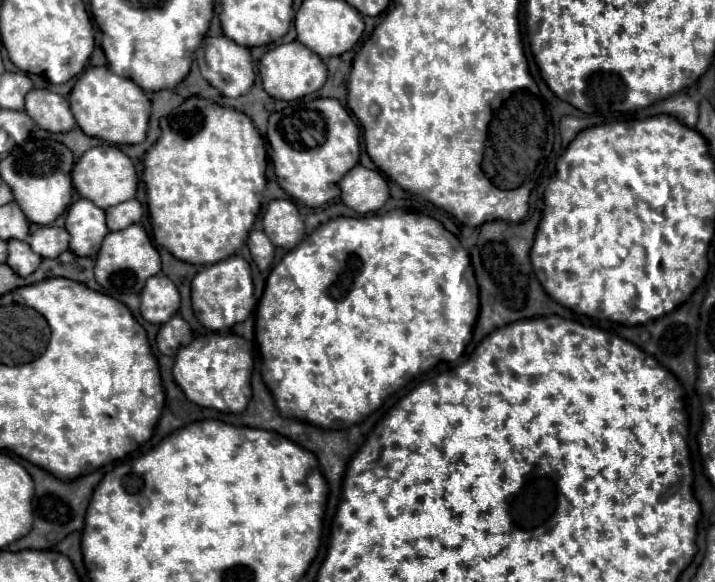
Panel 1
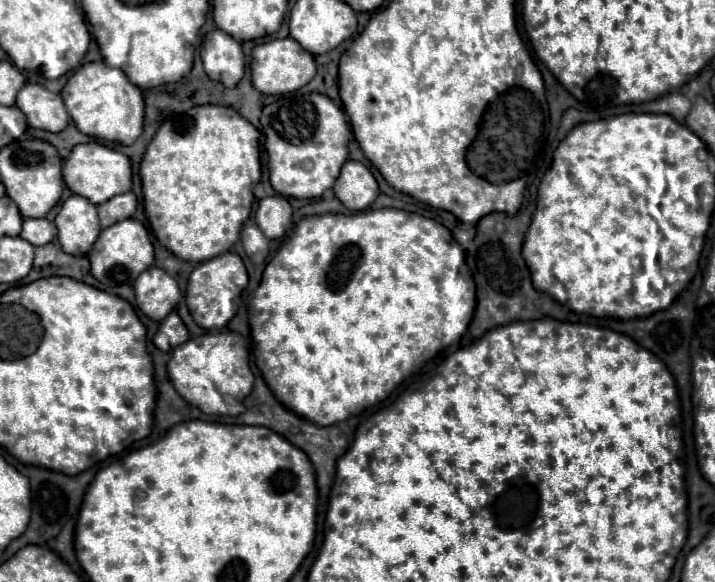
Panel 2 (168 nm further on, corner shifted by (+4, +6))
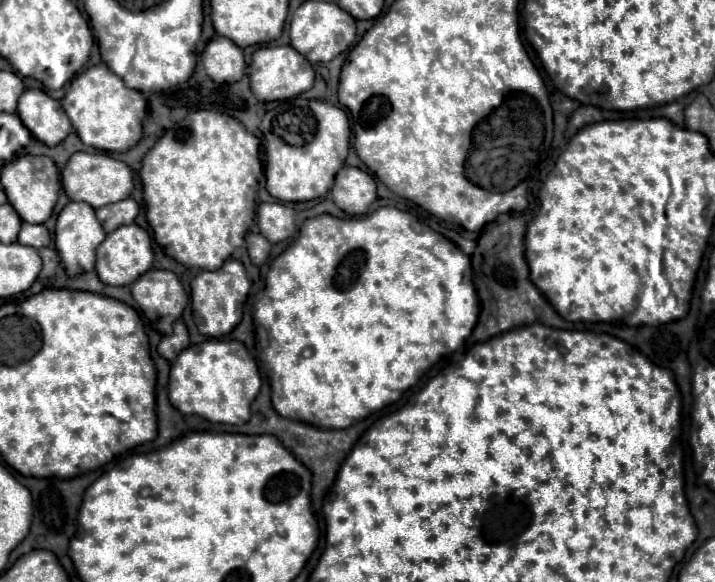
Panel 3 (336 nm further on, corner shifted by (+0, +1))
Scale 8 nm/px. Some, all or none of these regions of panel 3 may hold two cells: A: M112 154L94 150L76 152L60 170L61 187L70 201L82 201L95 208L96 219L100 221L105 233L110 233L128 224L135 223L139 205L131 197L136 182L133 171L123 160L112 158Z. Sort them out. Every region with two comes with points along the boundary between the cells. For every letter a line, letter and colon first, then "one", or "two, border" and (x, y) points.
A: two, border (130, 197), (112, 202), (95, 209)

